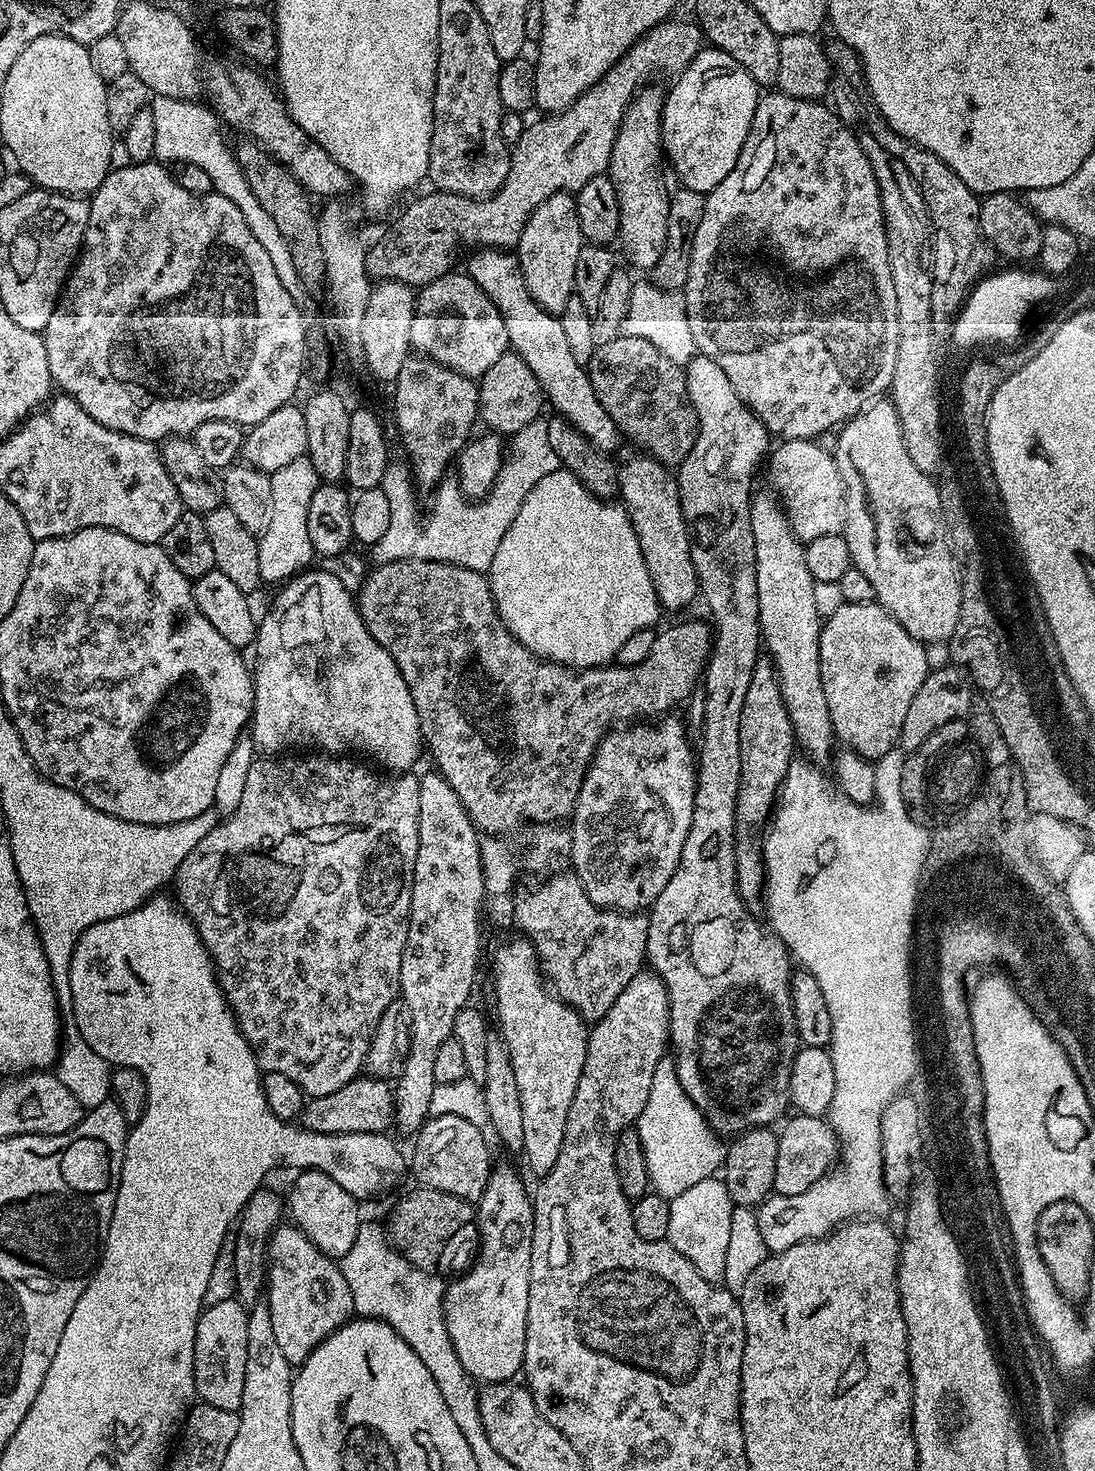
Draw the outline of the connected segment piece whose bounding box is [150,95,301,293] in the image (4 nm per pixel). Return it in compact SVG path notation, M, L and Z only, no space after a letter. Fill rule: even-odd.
M153 95L150 100L150 109L154 116L154 146L156 147L155 159L160 162L181 160L182 162L194 162L194 166L206 170L210 174L210 182L213 189L220 196L230 198L238 210L242 210L242 218L246 218L246 226L258 238L259 244L270 254L270 262L274 262L274 271L278 274L278 282L286 286L286 290L295 293L301 287L300 276L294 270L294 258L286 246L286 238L278 231L278 226L266 210L262 210L258 198L254 198L254 190L244 177L244 171L236 161L236 153L224 141L220 133L221 121L211 107L203 103L178 98L166 98L165 96ZM204 107L204 108L203 108ZM297 288L297 289L296 289Z

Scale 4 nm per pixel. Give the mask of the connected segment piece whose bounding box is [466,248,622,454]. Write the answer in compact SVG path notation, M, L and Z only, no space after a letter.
M481 248L473 251L469 256L472 257L468 260L466 275L484 291L486 298L490 298L490 302L494 302L498 314L502 314L509 349L516 352L518 358L522 358L522 362L526 362L526 366L530 366L534 378L538 378L538 386L542 390L545 401L550 405L550 408L552 404L553 410L556 411L553 413L557 417L569 420L600 452L616 454L620 444L622 445L620 427L614 422L614 418L610 418L610 414L606 414L606 406L602 406L602 402L598 402L598 394L594 394L594 386L588 377L587 367L575 361L574 354L570 354L570 346L566 339L566 333L562 330L559 315L538 306L538 302L534 302L530 290L526 290L526 278L522 278L522 266L519 258L511 251L498 248Z

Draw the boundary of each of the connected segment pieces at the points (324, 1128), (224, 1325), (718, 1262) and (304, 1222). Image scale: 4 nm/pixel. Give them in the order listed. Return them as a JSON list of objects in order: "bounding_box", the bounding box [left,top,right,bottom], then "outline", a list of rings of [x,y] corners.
[{"bounding_box":[302,1074,396,1138],"outline":[[[364,1074],[342,1086],[342,1090],[334,1090],[334,1094],[311,1097],[304,1105],[302,1124],[309,1132],[342,1138],[351,1132],[387,1133],[388,1127],[393,1127],[395,1118],[396,1098],[393,1085],[387,1080],[378,1080]]]},{"bounding_box":[194,1299,248,1413],"outline":[[[231,1299],[209,1303],[200,1313],[194,1338],[194,1382],[196,1395],[203,1403],[239,1413],[242,1386],[246,1382],[248,1308],[239,1299]]]},{"bounding_box":[668,1176,734,1286],"outline":[[[708,1176],[694,1182],[682,1194],[668,1201],[670,1206],[670,1230],[668,1244],[706,1278],[706,1282],[720,1286],[726,1274],[726,1254],[730,1250],[730,1230],[734,1205],[723,1179]]]},{"bounding_box":[286,1170,362,1258],"outline":[[[304,1170],[292,1184],[292,1193],[286,1196],[286,1208],[292,1211],[291,1223],[302,1229],[306,1238],[322,1250],[322,1254],[339,1258],[354,1246],[354,1238],[358,1238],[358,1230],[362,1223],[361,1205],[334,1178],[315,1170]]]}]

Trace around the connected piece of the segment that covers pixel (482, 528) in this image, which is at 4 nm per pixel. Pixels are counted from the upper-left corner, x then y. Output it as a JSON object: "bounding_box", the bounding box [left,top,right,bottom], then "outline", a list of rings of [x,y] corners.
{"bounding_box":[370,418,561,573],"outline":[[[537,418],[511,437],[508,455],[489,494],[471,502],[455,483],[445,488],[442,500],[435,502],[432,514],[428,518],[426,534],[423,522],[418,520],[414,492],[416,484],[411,467],[402,460],[389,461],[381,484],[383,493],[389,499],[389,529],[378,542],[371,545],[370,552],[374,560],[371,558],[371,561],[377,565],[404,560],[438,561],[487,573],[493,564],[498,544],[502,542],[502,535],[506,534],[530,490],[547,474],[559,471],[561,466],[560,459],[551,449],[548,423],[545,419]]]}

